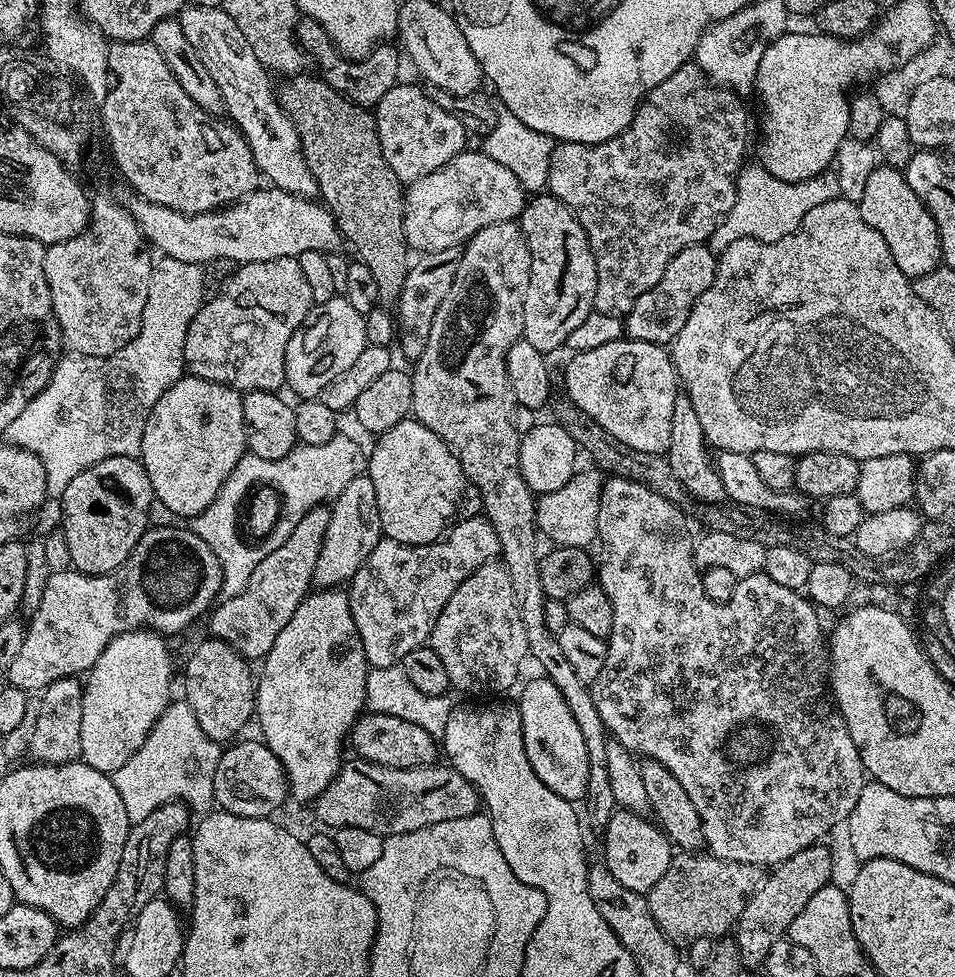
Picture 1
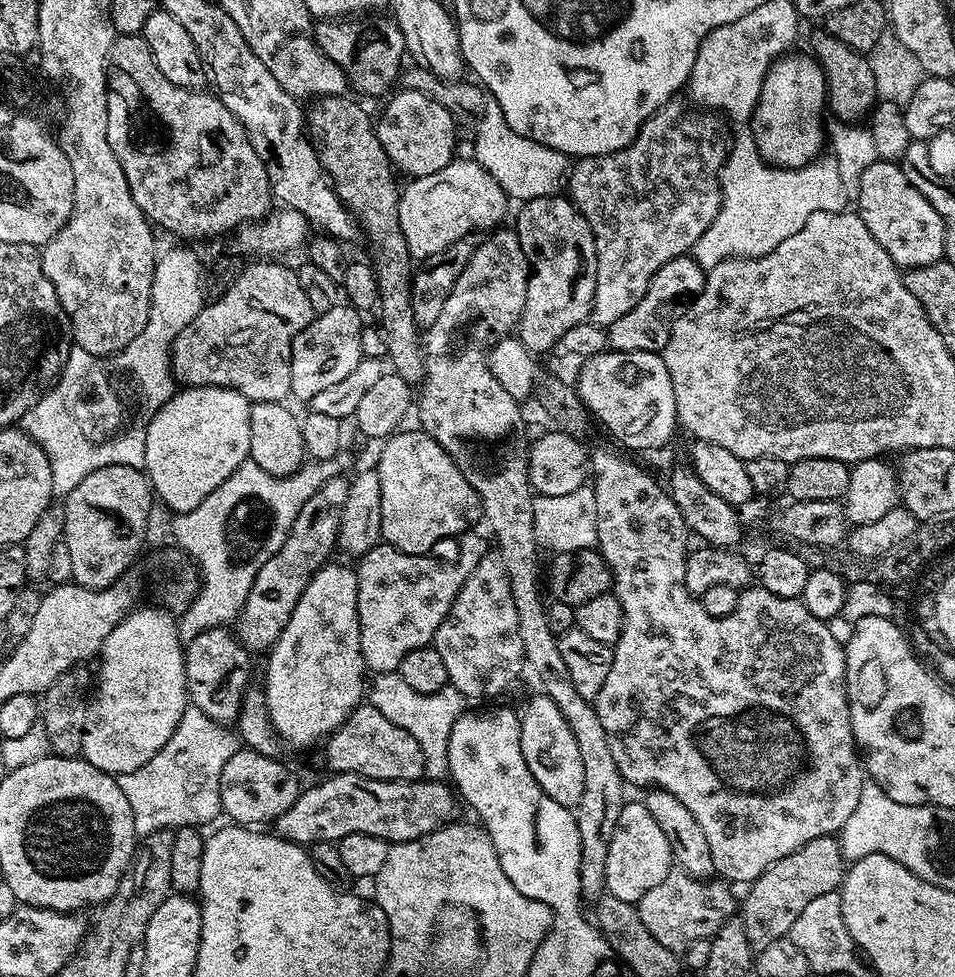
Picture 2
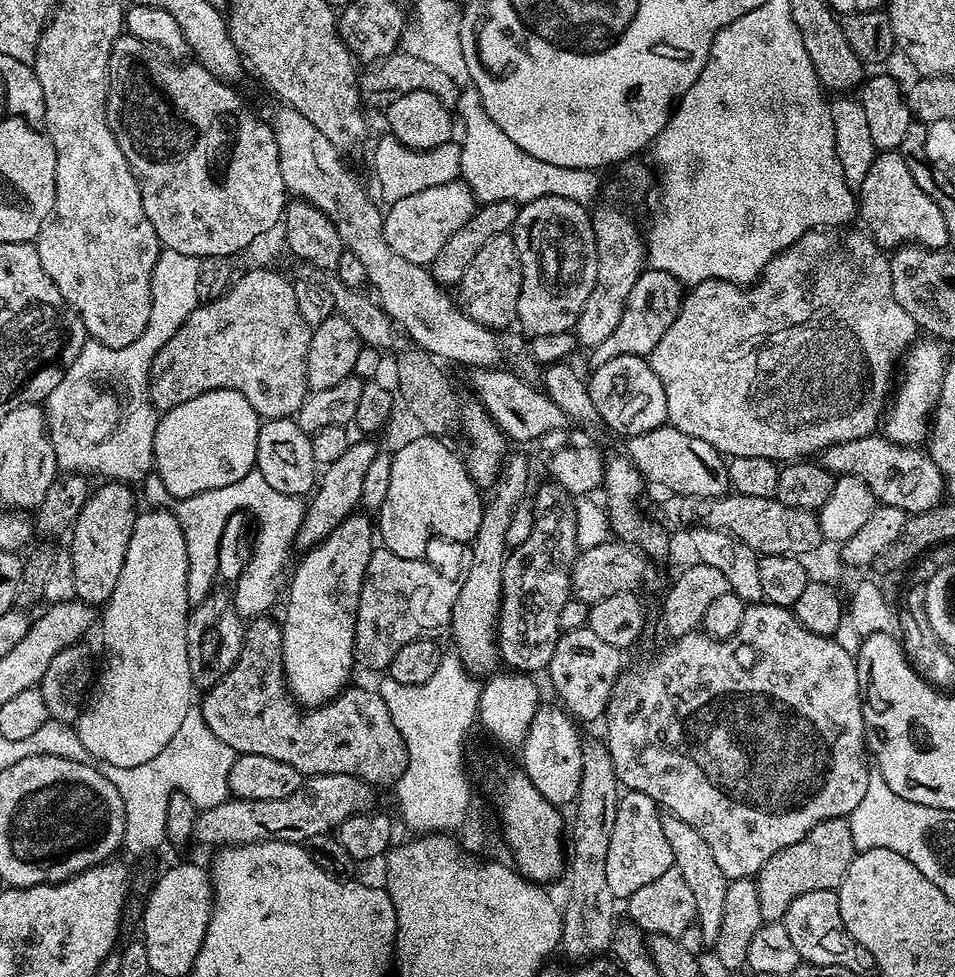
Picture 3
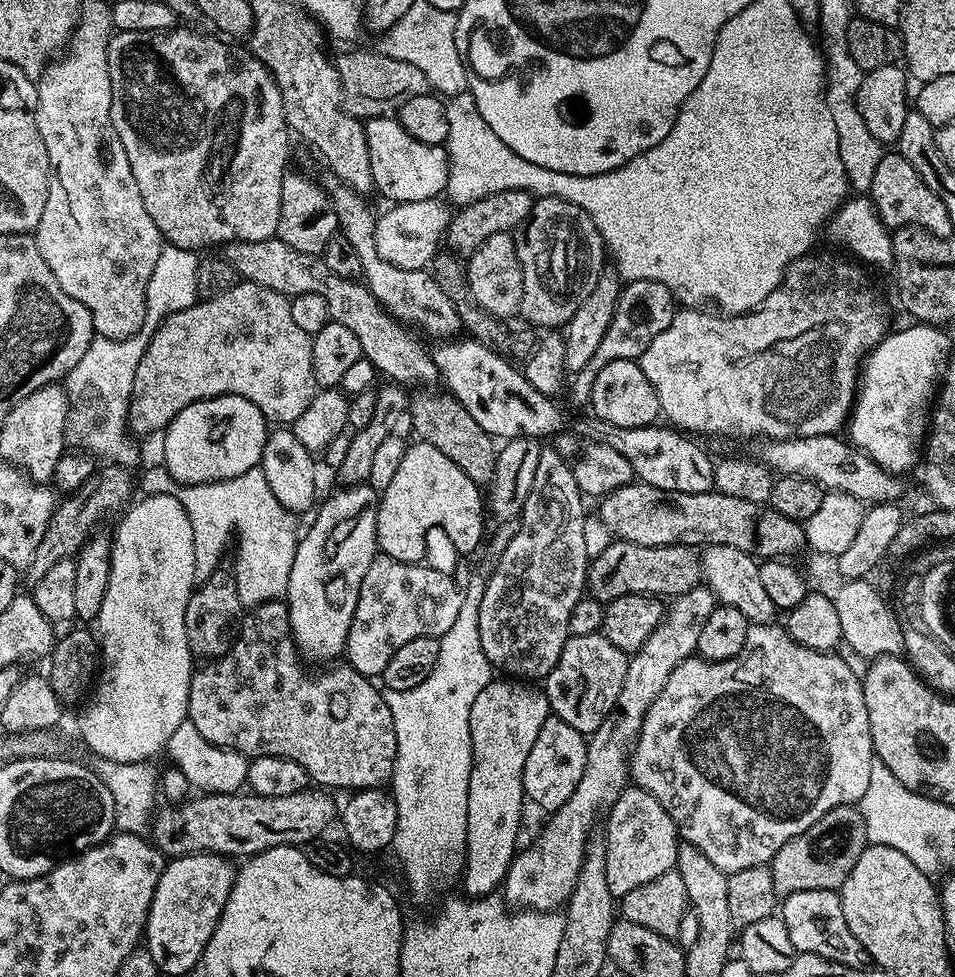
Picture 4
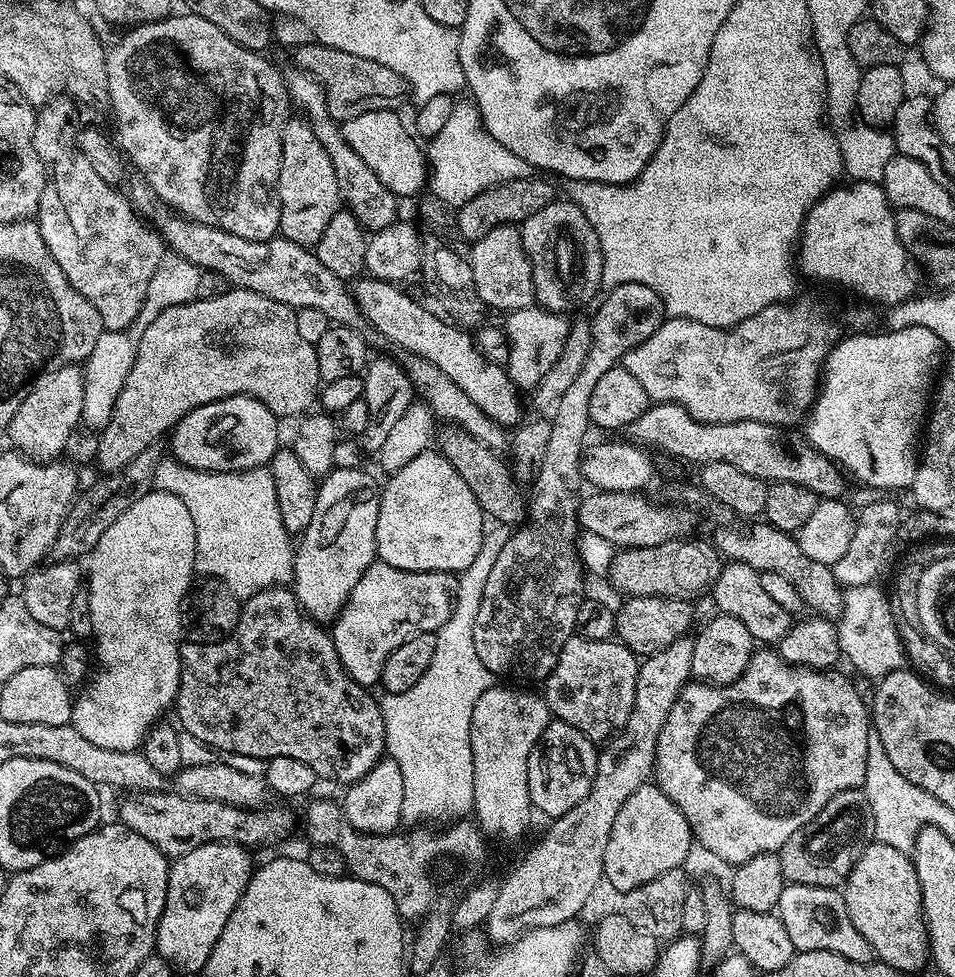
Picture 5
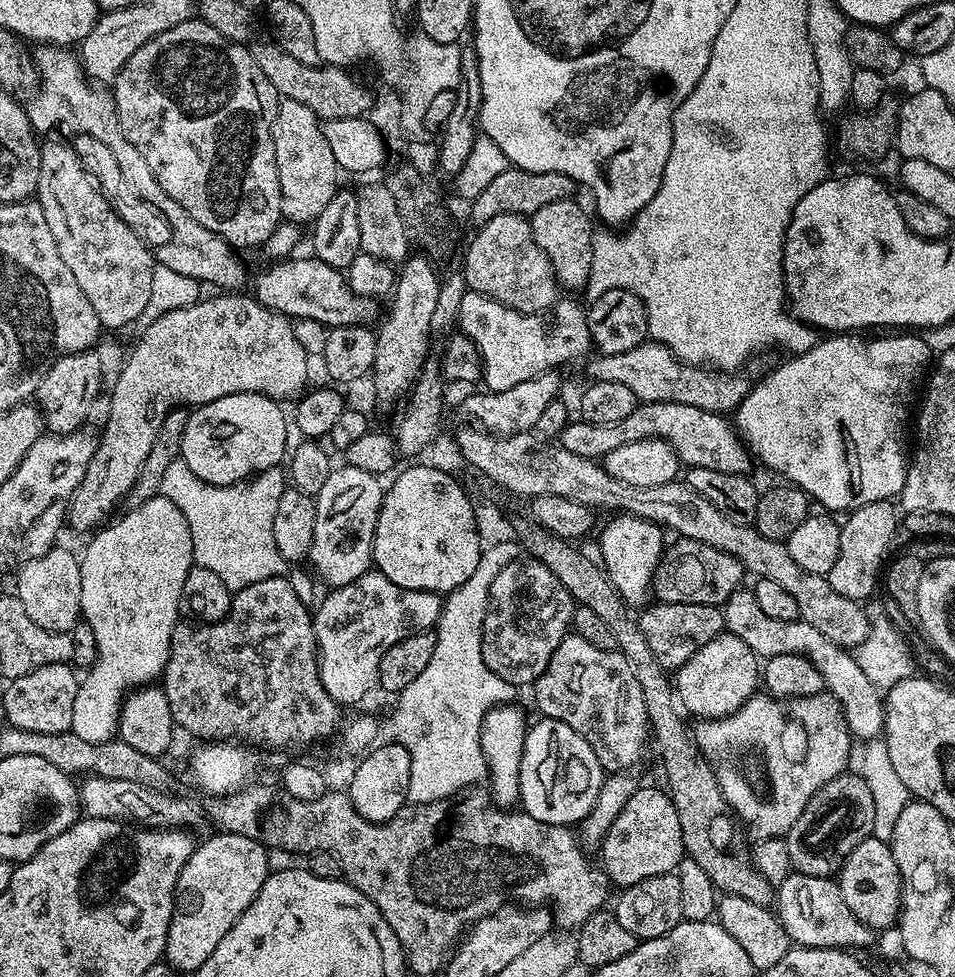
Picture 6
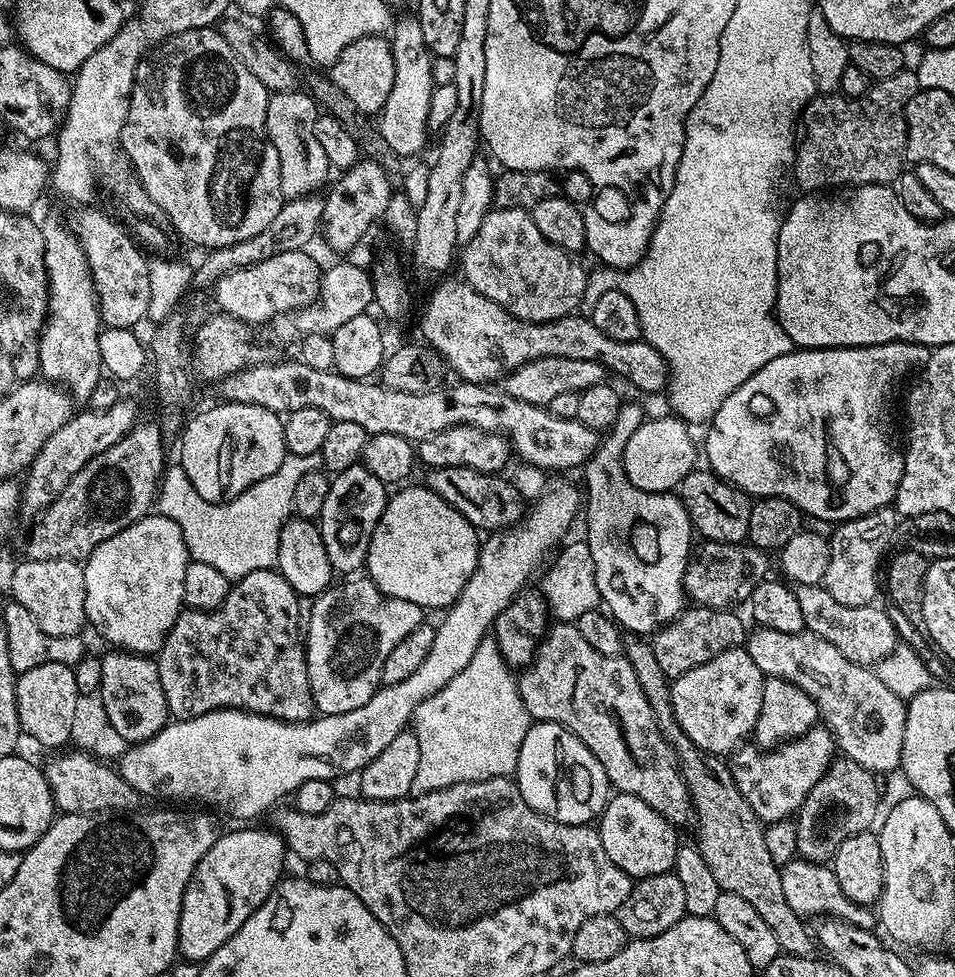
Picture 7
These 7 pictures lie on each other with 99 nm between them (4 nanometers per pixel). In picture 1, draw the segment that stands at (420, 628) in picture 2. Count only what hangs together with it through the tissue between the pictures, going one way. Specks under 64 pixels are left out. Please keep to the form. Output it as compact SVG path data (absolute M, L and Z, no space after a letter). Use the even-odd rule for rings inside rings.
M483 515L471 516L455 524L448 529L446 538L435 544L399 544L387 538L380 539L378 546L370 550L370 558L362 562L346 588L350 614L354 614L354 626L358 626L369 665L372 668L394 668L404 661L410 650L425 647L434 630L434 622L438 622L438 614L442 614L446 602L450 602L450 594L454 594L474 570L497 559L499 554L498 534L494 534L494 526Z

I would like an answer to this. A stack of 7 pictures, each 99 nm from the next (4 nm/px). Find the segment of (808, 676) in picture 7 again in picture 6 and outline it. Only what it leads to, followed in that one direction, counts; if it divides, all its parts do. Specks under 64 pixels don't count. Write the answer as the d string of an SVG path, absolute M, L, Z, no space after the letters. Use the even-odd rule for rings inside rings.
M741 590L734 593L727 602L722 605L724 609L724 627L733 632L750 650L754 650L757 657L767 658L780 654L798 654L804 656L822 674L827 691L835 697L844 711L844 717L848 723L848 731L857 741L872 740L884 731L884 702L885 697L881 689L874 682L870 682L862 672L856 661L855 655L847 648L840 648L826 634L814 630L810 622L805 620L791 620L781 622L779 618L770 618L758 606L758 598L754 598L751 590Z

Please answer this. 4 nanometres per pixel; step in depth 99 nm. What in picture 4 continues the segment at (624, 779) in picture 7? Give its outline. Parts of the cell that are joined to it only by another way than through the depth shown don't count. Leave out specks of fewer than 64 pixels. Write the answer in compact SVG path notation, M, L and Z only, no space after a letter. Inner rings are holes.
M602 634L569 636L564 644L562 654L554 666L554 670L550 670L550 674L544 677L542 681L542 689L545 695L548 696L551 711L562 722L574 726L574 730L585 734L596 732L598 726L602 726L608 716L616 711L618 694L622 694L622 682L626 682L628 661L629 657L626 653L618 650L618 646L614 646L614 642L610 642Z

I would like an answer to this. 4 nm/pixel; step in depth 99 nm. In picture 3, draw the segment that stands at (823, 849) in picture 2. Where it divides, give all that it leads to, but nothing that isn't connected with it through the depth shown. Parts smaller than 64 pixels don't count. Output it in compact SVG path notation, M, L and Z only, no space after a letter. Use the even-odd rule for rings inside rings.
M844 818L818 822L806 838L794 842L794 846L786 846L786 850L778 850L778 854L774 854L774 858L770 858L770 862L766 862L755 877L758 906L762 906L764 921L783 921L786 910L790 910L790 902L794 902L794 898L802 898L802 894L839 889L856 853L854 834L850 834L850 826Z

